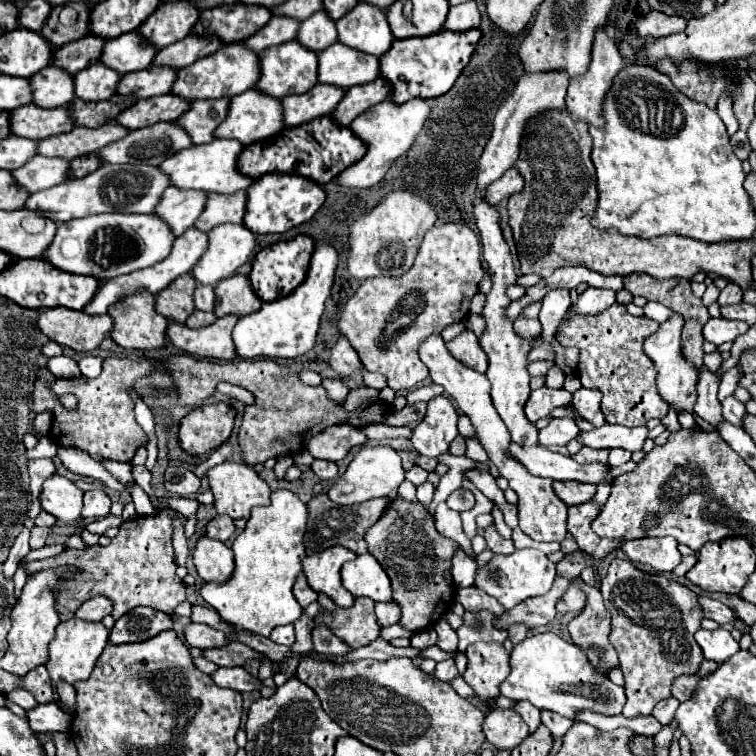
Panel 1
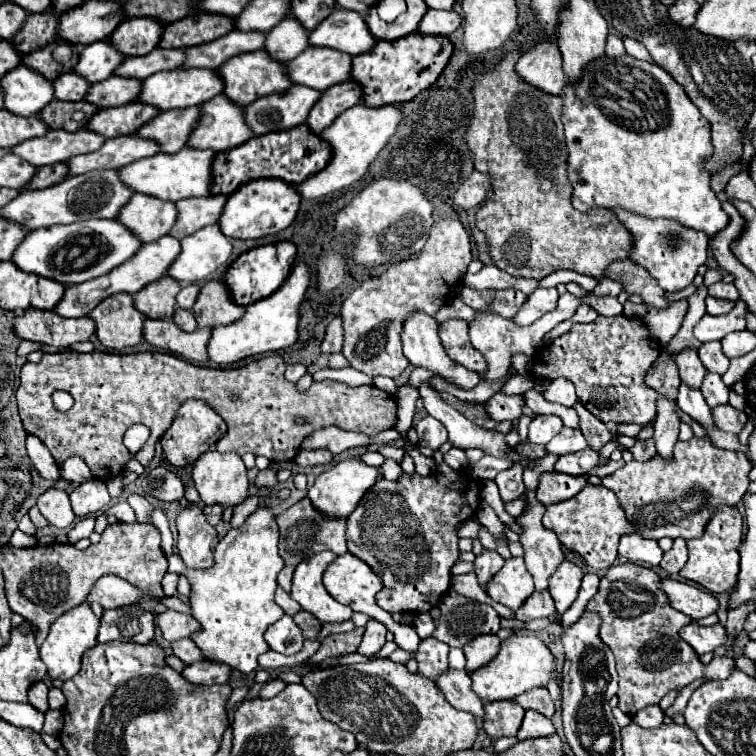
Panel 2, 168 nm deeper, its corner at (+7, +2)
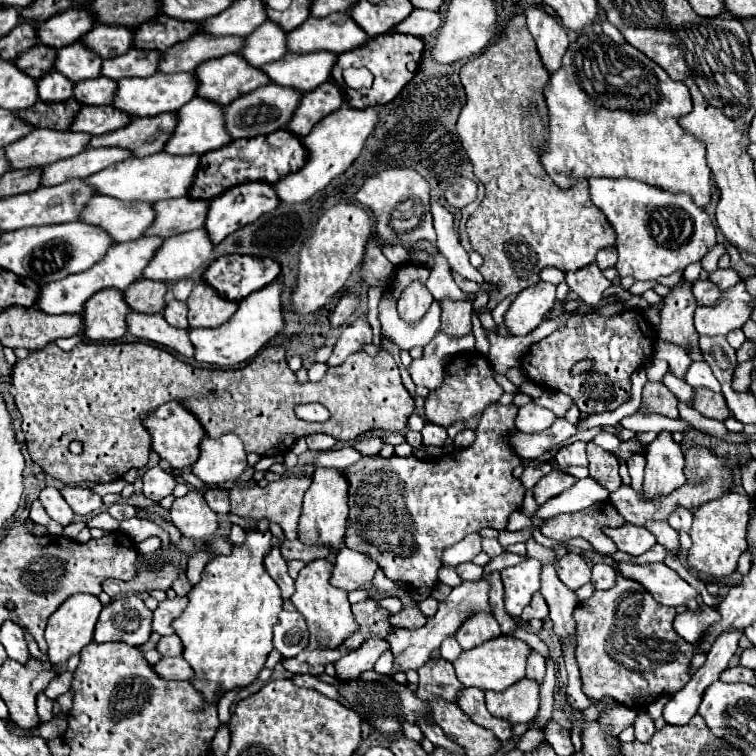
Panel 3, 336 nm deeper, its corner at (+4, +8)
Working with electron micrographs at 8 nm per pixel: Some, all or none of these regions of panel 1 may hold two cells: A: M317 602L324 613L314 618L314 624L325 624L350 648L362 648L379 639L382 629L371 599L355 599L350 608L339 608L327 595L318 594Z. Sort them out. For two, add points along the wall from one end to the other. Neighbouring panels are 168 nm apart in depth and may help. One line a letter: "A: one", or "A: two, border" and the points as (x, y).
A: one

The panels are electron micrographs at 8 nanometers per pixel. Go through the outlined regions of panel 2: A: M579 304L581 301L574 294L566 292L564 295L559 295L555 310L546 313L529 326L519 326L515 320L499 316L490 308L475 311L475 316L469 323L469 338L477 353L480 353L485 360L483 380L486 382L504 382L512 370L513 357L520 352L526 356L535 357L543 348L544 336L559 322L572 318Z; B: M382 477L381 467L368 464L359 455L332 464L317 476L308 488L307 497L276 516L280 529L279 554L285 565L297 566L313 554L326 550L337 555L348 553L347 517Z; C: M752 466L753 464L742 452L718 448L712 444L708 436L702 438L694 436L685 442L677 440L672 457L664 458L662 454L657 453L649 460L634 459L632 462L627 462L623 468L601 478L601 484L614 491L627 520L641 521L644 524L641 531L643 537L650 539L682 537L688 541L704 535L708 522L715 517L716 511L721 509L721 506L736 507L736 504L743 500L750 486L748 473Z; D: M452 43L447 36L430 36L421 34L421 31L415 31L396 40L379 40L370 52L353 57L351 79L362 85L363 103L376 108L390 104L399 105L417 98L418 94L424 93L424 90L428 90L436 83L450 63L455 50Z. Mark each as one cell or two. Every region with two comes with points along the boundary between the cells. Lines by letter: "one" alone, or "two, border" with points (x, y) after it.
A: one
B: two, border (306, 497), (322, 512), (334, 517), (346, 517)
C: one
D: one

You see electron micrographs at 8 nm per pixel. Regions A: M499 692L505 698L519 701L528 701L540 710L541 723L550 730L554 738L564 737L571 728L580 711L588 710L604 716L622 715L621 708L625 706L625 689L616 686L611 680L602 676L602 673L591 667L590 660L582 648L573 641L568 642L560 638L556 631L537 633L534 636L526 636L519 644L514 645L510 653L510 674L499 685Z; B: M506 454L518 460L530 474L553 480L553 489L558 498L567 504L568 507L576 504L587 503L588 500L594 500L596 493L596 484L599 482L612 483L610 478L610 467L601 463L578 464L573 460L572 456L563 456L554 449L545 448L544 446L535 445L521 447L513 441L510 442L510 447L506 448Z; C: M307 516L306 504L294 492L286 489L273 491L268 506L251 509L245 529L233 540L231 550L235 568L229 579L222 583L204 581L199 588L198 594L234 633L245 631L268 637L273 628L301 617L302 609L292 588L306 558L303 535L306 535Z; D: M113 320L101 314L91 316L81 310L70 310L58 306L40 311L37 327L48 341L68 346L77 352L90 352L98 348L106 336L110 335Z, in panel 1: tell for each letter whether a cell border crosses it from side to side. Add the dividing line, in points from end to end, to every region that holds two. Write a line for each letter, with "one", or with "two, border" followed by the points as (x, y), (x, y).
A: two, border (540, 711), (556, 711), (574, 720)
B: two, border (553, 481), (573, 480), (590, 482), (595, 485)
C: one
D: one

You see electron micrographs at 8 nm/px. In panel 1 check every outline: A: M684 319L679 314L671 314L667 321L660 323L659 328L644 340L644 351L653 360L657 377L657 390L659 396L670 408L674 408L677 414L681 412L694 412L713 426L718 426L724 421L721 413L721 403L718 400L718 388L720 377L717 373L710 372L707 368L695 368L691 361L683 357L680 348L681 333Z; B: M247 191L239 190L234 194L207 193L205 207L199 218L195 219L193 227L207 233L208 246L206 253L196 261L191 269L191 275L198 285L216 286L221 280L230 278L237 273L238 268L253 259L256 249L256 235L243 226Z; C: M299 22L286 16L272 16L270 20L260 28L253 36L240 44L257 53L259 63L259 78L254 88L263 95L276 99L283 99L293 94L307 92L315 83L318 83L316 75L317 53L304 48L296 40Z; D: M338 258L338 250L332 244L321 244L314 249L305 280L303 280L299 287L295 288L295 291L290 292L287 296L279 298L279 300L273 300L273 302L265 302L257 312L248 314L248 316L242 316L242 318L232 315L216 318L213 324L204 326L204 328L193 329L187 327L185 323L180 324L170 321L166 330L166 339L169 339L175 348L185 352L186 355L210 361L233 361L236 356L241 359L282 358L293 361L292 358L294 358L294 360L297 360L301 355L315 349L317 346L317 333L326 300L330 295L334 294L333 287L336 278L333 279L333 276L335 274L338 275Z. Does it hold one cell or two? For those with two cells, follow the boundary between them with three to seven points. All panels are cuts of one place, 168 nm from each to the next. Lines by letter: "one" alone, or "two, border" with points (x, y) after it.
A: two, border (700, 369), (695, 385), (694, 411)
B: two, border (241, 223), (221, 223), (215, 225), (207, 233)
C: two, border (295, 39), (271, 45), (257, 53)
D: two, border (239, 318), (231, 332), (234, 353), (236, 355)

